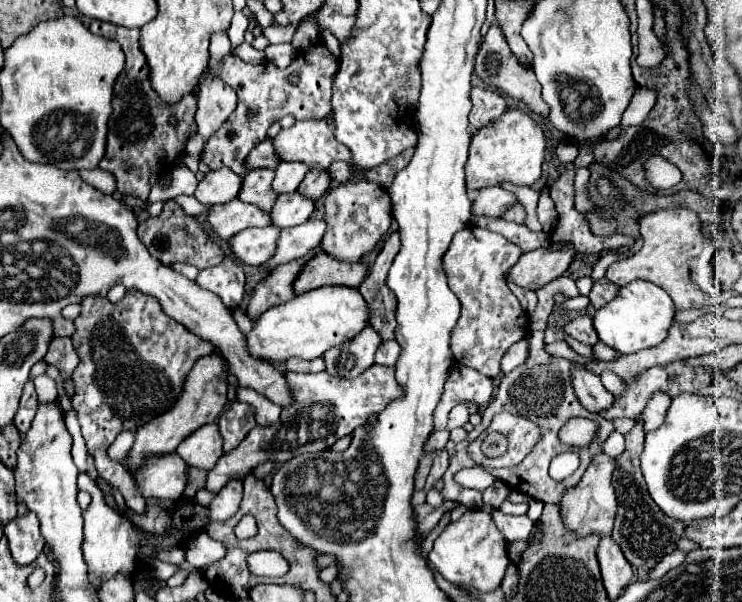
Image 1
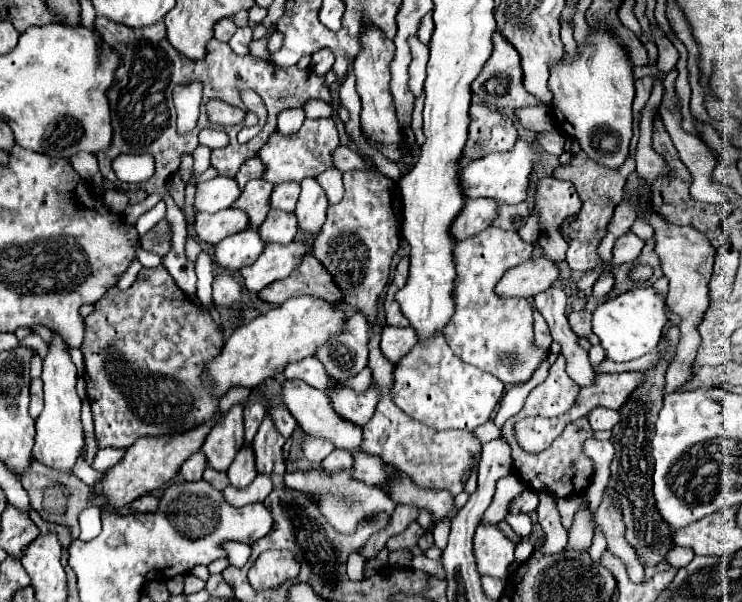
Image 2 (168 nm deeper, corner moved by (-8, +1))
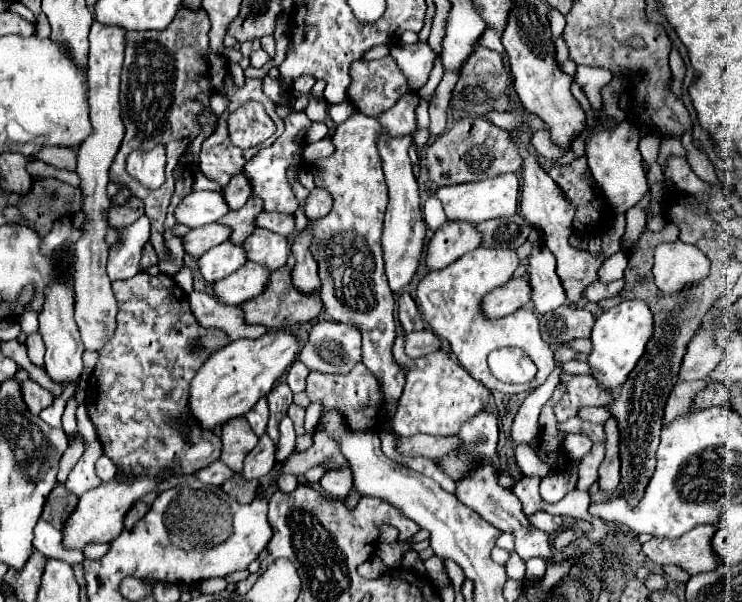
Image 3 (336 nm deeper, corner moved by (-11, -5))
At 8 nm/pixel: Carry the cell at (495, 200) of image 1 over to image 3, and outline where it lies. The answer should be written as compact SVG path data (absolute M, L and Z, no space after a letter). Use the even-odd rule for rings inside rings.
M445 221L439 231L435 231L433 239L427 247L427 267L431 271L443 269L445 265L453 263L467 251L473 251L483 241L481 231L465 221Z

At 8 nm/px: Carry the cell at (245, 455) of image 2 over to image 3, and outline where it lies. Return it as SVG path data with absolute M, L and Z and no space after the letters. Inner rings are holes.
M267 435L259 437L257 447L245 457L243 477L245 479L261 479L265 477L275 465L275 445L269 441Z

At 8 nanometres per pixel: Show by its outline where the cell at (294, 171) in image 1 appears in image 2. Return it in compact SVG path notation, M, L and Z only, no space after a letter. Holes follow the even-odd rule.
M298 183L276 185L270 195L270 209L280 209L280 211L292 213L296 207L296 201L298 201L298 191L300 191Z

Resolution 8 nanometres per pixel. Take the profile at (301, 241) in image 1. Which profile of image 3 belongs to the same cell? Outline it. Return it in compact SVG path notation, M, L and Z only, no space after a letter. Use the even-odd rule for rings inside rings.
M247 261L233 275L217 281L215 293L227 305L241 305L245 301L257 299L265 291L269 283L269 275L271 275L269 267Z

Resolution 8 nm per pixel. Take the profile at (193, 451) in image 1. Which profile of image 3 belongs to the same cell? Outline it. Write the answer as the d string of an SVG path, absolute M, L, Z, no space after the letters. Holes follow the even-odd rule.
M245 417L229 419L221 427L221 461L233 469L235 473L241 473L243 459L247 453L257 445L257 435L249 429L249 423Z

